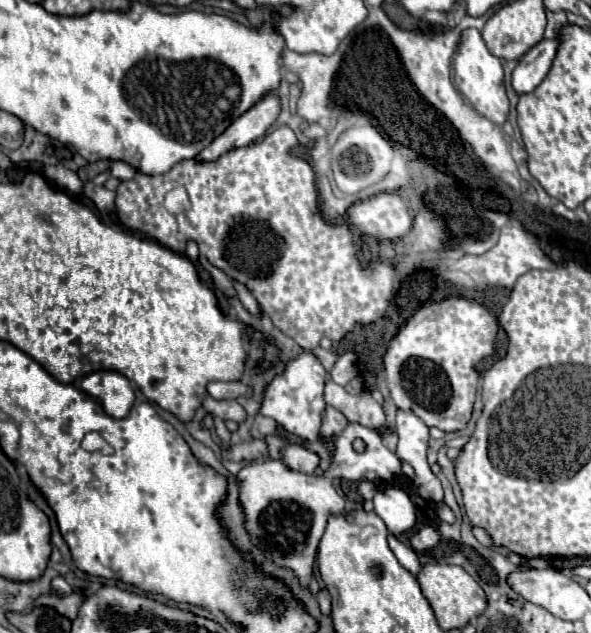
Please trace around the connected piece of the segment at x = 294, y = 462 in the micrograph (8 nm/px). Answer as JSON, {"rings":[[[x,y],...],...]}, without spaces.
{"rings":[[[291,444],[283,450],[283,460],[289,468],[305,472],[305,474],[313,474],[313,470],[319,466],[319,456],[313,450],[307,450],[299,444]]]}

